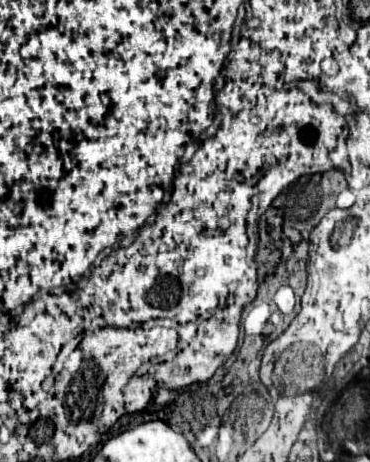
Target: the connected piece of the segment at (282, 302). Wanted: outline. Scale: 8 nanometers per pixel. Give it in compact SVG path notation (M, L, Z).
M279 287L275 293L275 305L281 313L293 313L295 309L295 295L291 287Z

